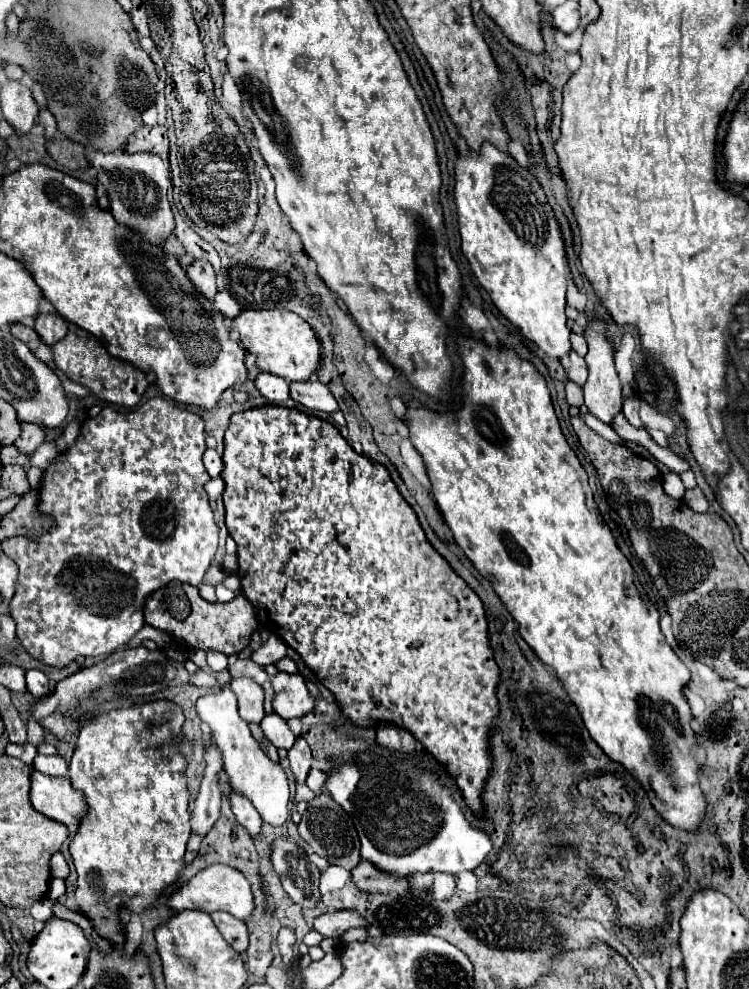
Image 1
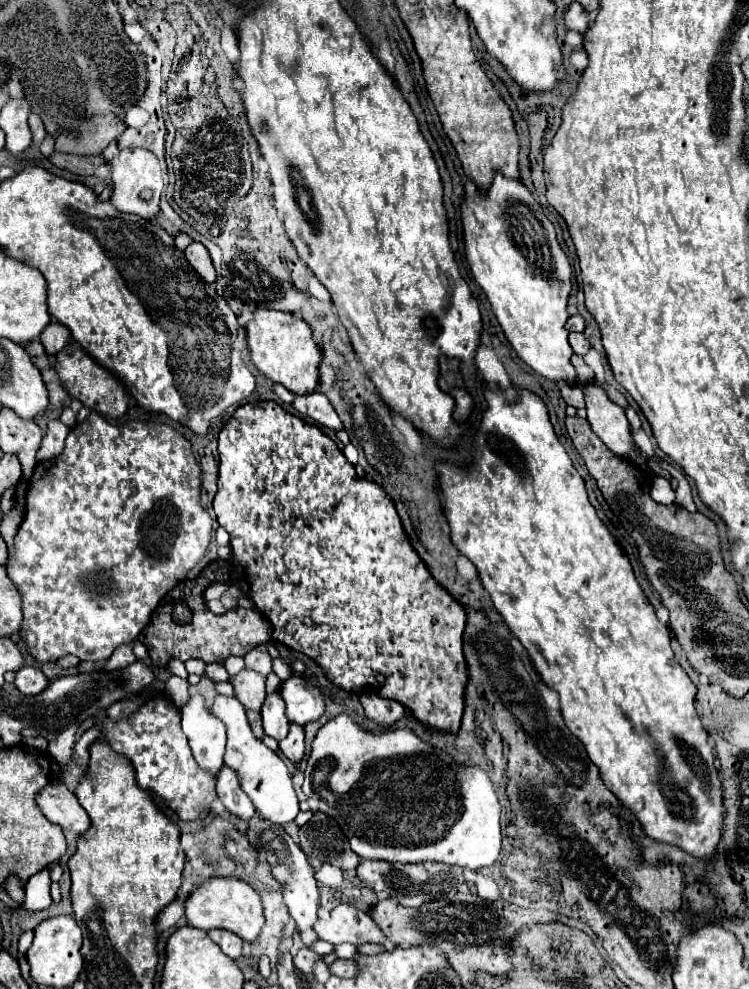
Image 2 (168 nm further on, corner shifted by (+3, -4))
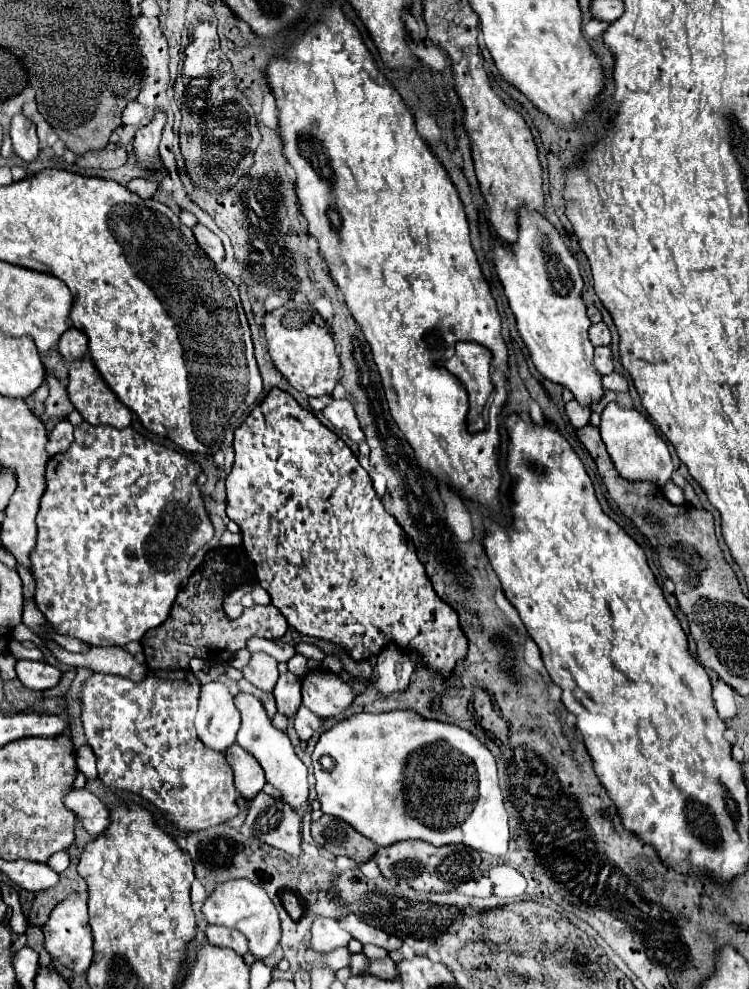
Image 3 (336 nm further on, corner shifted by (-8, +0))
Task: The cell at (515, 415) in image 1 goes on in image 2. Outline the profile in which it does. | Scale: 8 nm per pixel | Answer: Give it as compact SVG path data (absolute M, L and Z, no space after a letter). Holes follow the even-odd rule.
M486 387L484 397L486 397L488 407L482 413L480 433L474 435L476 451L474 451L472 463L468 463L466 467L458 467L458 465L448 463L448 461L436 463L438 487L440 487L442 497L444 497L442 509L444 509L448 525L450 525L452 543L458 547L458 551L464 557L468 557L476 565L478 575L482 579L482 585L490 593L496 611L504 617L512 635L528 651L528 655L534 661L534 667L540 673L540 677L544 679L544 683L548 687L552 687L554 691L558 691L560 711L562 711L566 727L572 731L572 735L576 735L584 743L590 759L600 769L602 779L608 785L608 789L626 807L630 807L636 813L636 817L640 819L642 829L648 837L652 837L656 841L676 845L676 847L684 849L686 853L690 853L694 857L708 859L708 855L710 857L714 855L716 845L722 837L722 827L724 827L722 783L720 783L720 775L714 771L714 751L708 745L708 733L702 727L702 721L700 721L700 717L696 713L696 707L694 707L696 685L690 681L686 671L674 659L674 653L672 653L672 647L670 647L670 631L666 629L666 625L662 625L656 619L654 607L648 603L644 591L640 589L628 557L618 547L618 543L610 535L608 527L596 515L596 509L592 507L592 503L588 499L584 479L574 469L566 449L562 447L562 443L558 441L558 437L554 433L554 427L552 427L550 417L548 417L546 403L538 395L534 395L532 391L522 389L522 387L508 387L508 389Z

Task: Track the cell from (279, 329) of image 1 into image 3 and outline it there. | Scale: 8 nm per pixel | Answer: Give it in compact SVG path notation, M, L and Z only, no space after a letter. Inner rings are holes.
M281 305L279 309L265 313L265 321L263 321L263 329L269 341L269 355L275 367L281 371L283 377L287 377L287 381L297 391L303 391L309 397L331 395L335 385L339 383L341 363L335 351L333 337L325 325L325 319L323 317L315 319L315 315L311 315L311 323L293 323L293 327L283 327L285 323L283 315L287 315L287 311L291 311L291 307Z

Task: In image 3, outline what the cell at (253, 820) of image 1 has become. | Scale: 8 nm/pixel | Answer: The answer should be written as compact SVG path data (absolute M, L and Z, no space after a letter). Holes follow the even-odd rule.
M233 743L225 751L225 757L227 757L227 763L233 767L237 791L247 801L253 799L265 785L265 775L263 775L261 765L257 763L257 759L253 755L249 755L247 751L243 751L243 747L239 747L237 743Z

